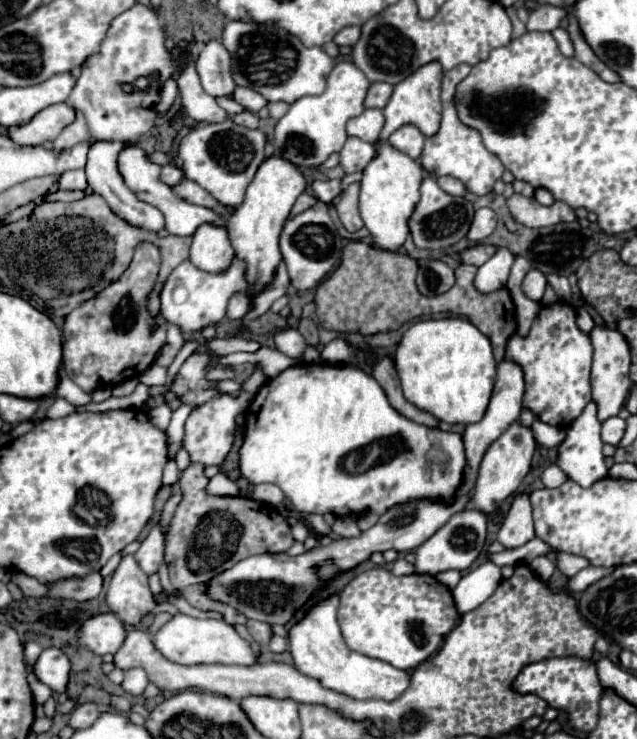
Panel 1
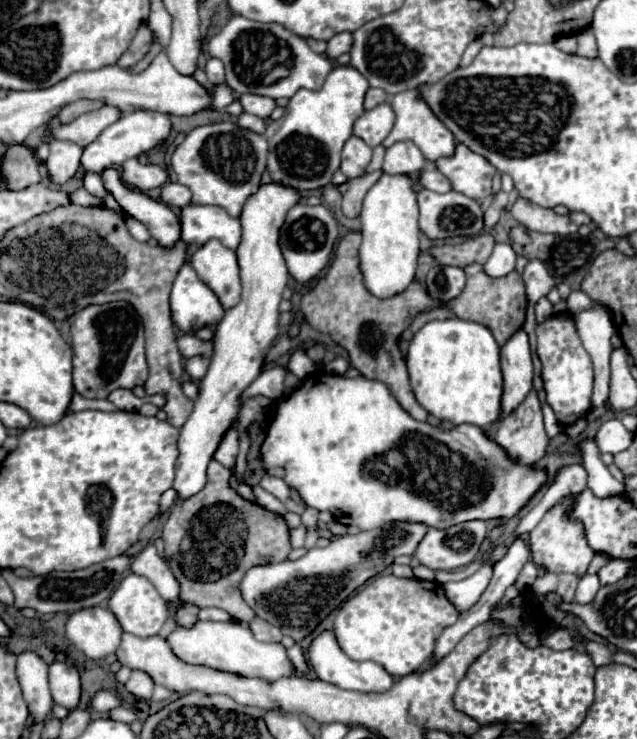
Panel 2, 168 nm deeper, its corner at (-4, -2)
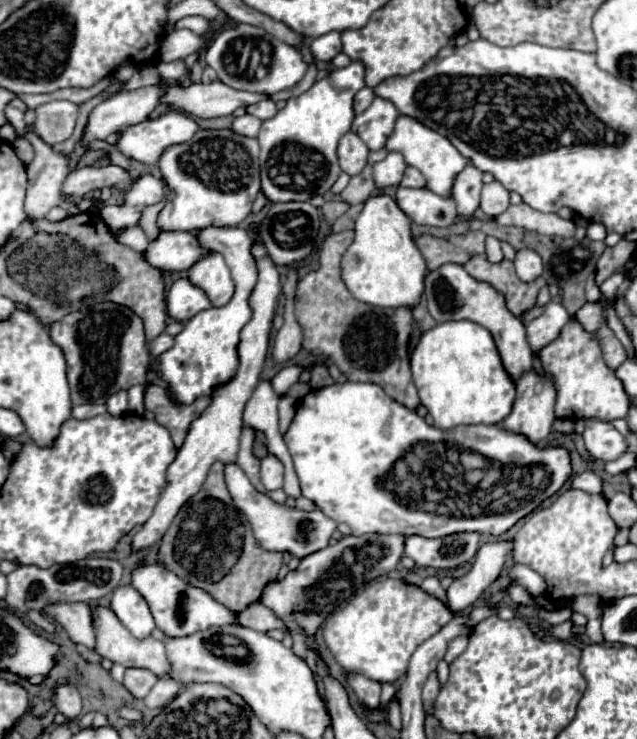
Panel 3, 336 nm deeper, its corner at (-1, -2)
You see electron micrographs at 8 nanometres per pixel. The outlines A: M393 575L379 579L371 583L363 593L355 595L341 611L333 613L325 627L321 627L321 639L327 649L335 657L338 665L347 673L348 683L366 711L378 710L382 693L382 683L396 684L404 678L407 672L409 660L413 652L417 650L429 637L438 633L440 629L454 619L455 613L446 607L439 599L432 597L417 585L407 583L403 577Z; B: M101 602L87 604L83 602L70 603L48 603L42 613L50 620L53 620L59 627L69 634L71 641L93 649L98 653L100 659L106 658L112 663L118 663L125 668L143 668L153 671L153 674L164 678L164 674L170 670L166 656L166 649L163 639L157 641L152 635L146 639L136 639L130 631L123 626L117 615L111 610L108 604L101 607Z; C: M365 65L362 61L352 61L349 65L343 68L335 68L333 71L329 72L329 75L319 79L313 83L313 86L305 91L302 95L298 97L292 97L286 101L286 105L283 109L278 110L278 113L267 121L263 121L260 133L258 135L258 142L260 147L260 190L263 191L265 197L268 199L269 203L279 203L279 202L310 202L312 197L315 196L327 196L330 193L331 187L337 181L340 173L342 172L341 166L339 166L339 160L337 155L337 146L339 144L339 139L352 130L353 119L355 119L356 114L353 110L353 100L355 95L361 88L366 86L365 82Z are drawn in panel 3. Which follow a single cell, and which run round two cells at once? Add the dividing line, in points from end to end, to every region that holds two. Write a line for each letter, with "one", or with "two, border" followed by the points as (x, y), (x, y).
A: two, border (347, 675), (349, 673), (360, 673), (380, 684)
B: two, border (90, 604), (94, 630), (94, 648)
C: one

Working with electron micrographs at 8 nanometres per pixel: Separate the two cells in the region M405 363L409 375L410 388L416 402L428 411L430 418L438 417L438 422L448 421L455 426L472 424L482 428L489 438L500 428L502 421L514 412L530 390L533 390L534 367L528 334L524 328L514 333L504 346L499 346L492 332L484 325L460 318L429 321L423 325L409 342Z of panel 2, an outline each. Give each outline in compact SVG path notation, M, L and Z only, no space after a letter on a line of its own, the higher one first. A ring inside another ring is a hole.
M460 318L429 321L423 325L409 342L405 363L409 375L410 388L416 402L428 411L430 418L438 417L438 422L448 421L455 426L472 424L477 428L489 428L500 417L503 393L500 348L492 332L484 325Z
M524 328L514 333L513 337L500 348L503 393L500 417L489 428L483 430L489 438L500 428L502 421L514 412L530 390L533 390L534 367L528 334Z

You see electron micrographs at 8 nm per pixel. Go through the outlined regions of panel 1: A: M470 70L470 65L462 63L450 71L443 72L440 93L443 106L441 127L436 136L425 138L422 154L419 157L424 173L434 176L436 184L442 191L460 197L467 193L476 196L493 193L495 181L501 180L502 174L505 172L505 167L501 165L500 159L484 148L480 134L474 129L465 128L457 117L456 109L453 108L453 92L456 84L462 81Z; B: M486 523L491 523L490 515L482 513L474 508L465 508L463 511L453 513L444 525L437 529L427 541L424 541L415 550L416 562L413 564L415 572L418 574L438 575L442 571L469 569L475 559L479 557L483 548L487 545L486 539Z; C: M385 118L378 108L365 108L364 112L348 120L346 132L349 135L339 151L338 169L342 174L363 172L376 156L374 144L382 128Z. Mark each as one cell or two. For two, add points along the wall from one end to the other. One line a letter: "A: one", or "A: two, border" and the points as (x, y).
A: two, border (435, 177), (442, 175), (453, 176), (463, 184), (468, 192)
B: one
C: two, border (349, 136), (358, 136), (373, 144)

